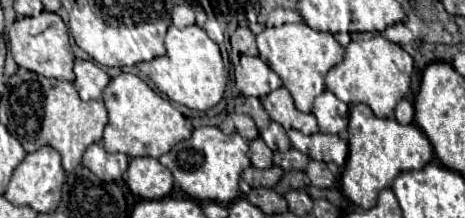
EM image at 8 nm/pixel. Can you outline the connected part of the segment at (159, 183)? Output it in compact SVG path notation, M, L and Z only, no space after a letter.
M134 157L128 165L128 187L142 199L162 199L172 191L174 177L154 157Z

